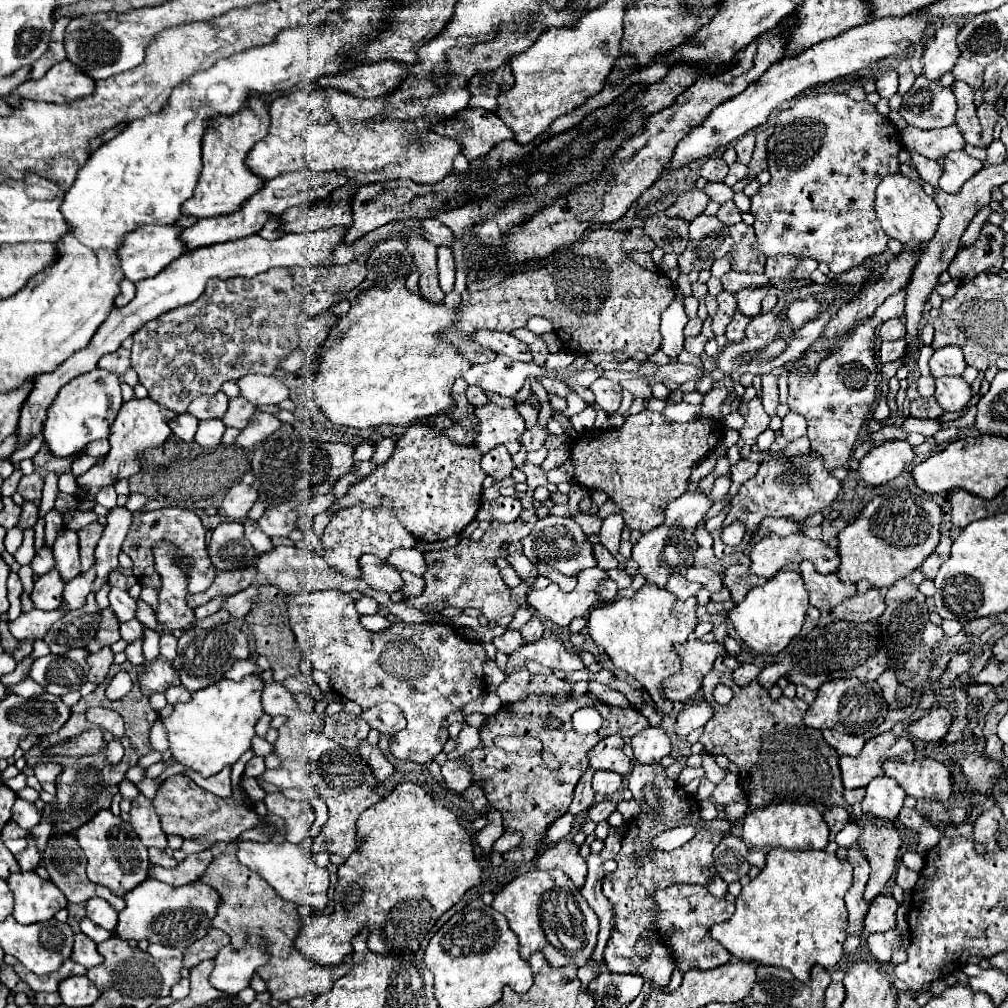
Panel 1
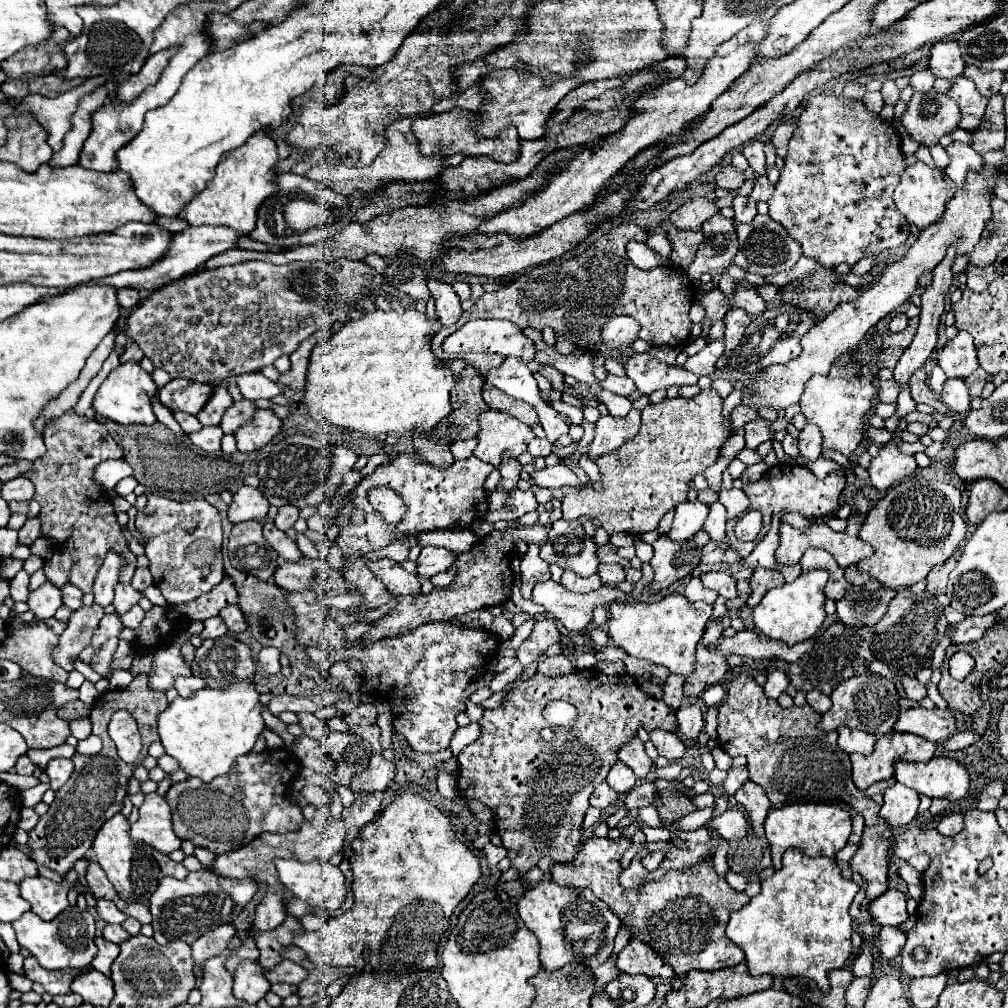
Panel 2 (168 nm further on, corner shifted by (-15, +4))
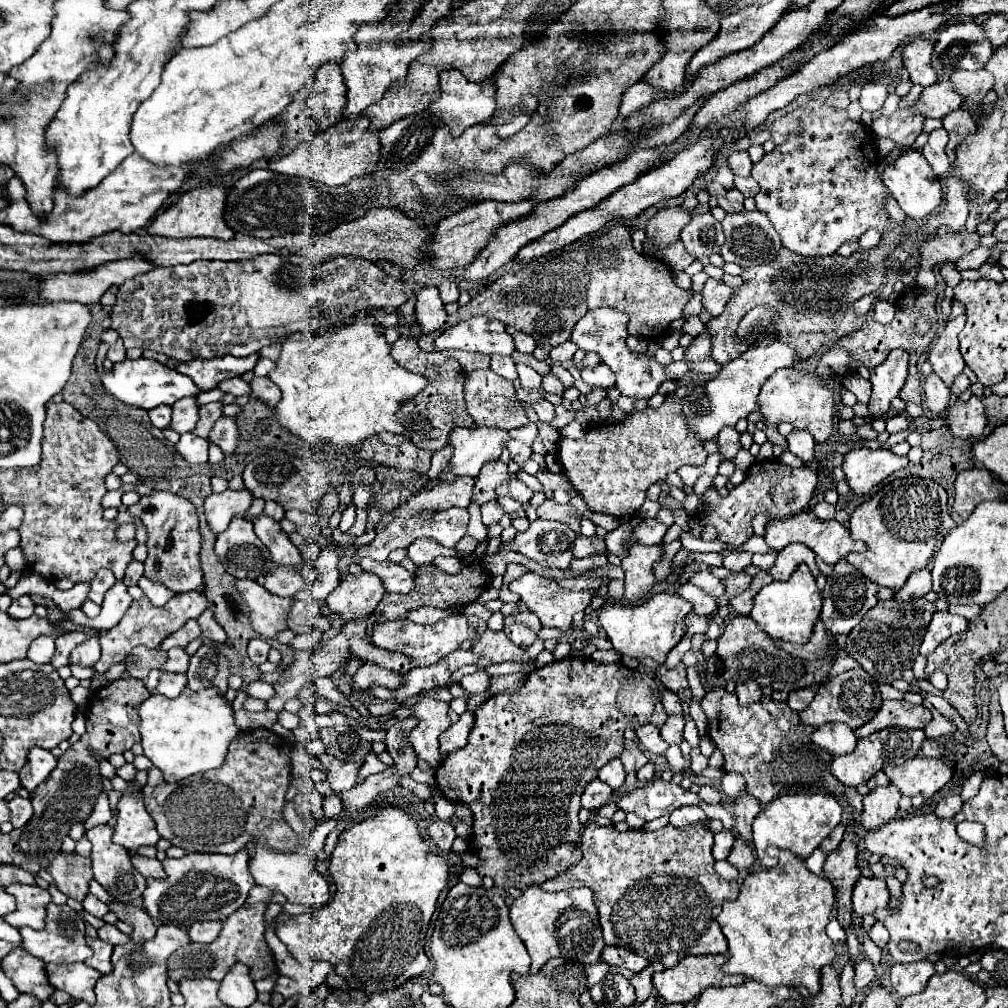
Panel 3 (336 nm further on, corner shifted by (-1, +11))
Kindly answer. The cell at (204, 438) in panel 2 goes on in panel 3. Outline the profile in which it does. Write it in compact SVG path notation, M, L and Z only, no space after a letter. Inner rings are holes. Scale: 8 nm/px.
M186 432L180 436L176 450L192 464L208 460L208 440L198 438L194 432Z

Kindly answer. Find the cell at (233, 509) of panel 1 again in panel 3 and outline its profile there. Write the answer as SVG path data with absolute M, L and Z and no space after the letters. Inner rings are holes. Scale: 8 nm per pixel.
M224 490L220 494L210 494L204 500L204 510L206 510L206 520L210 524L210 528L220 534L222 530L226 530L226 526L230 524L230 520L234 516L244 514L252 504L250 492L244 490Z

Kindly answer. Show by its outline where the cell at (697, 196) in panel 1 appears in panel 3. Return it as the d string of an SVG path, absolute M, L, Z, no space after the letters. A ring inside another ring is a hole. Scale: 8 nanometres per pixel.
M668 206L658 210L646 224L646 234L652 236L656 250L678 240L680 230L692 220L692 212L682 206Z

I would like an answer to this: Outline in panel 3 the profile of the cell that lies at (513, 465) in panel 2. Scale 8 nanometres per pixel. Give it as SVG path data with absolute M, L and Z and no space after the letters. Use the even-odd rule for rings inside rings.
M500 460L486 462L486 466L480 470L480 474L476 478L472 500L478 502L478 504L494 500L496 488L500 484L506 484L508 480L510 480L510 474L508 474L508 466L506 464L502 464Z

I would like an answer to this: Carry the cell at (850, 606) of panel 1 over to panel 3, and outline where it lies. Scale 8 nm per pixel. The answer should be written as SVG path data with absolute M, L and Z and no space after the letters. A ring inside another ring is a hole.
M840 560L834 566L834 572L828 576L826 580L826 588L822 592L824 598L824 606L822 606L822 620L824 626L836 636L836 634L848 634L860 620L862 616L878 602L876 598L876 590L878 586L874 582L870 582L868 578L864 578L854 566L850 566L846 560Z

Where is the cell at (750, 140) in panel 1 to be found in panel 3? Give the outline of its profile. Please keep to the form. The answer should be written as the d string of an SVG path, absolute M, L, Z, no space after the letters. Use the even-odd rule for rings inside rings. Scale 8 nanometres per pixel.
M808 100L802 104L800 120L804 120L804 132L790 136L784 144L776 146L754 166L748 152L744 150L732 152L728 156L730 168L736 176L748 178L752 172L752 178L760 184L760 192L754 198L756 208L770 218L782 238L782 244L802 256L826 256L834 254L844 242L858 240L858 236L870 228L876 228L880 234L886 232L890 226L886 212L888 190L880 180L878 152L872 130L862 122L852 122L846 116L846 110L836 110L822 100Z

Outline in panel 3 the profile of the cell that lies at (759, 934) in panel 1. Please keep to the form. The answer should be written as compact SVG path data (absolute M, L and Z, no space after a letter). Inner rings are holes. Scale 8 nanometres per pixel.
M780 850L780 862L774 868L748 874L740 886L740 896L734 902L724 902L718 914L718 924L728 940L728 962L722 966L726 974L744 974L766 986L806 986L810 994L820 992L820 968L832 964L836 952L834 942L826 934L830 922L830 910L834 906L834 886L812 874L806 868L806 860L798 858L790 850Z

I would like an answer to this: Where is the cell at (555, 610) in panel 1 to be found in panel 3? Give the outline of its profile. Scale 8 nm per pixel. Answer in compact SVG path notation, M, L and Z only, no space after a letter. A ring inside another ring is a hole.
M526 572L524 576L520 576L518 580L514 580L510 584L510 590L516 592L520 596L520 600L530 608L530 612L534 612L542 626L548 626L548 628L560 628L560 630L570 630L572 626L572 616L580 610L586 610L590 606L590 598L592 598L592 592L590 590L582 590L582 592L572 592L572 590L566 590L562 586L558 586L552 578L546 578L546 576L538 576L534 572Z

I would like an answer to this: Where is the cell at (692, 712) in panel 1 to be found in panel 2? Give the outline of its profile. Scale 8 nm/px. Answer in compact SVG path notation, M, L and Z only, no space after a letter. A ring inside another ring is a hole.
M696 705L690 707L680 707L676 711L678 715L678 729L686 739L698 739L702 727L704 727L704 717L702 717L702 709L698 709Z

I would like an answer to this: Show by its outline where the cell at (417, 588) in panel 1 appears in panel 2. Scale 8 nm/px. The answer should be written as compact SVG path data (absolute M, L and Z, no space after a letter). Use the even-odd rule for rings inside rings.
M448 569L448 571L444 571L444 573L438 573L438 575L434 575L434 577L432 577L432 583L434 583L436 587L444 589L444 587L448 587L448 585L452 583L452 579L454 579L456 575L458 575L458 573L456 573L454 569Z

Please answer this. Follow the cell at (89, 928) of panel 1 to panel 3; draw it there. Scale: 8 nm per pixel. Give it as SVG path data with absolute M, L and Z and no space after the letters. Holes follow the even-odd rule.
M105 923L100 930L98 930L98 938L112 944L113 946L125 944L130 940L130 937L119 931L115 926Z

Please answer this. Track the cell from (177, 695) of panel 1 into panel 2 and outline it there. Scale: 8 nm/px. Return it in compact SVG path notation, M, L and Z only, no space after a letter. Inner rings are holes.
M190 675L190 677L178 677L174 687L176 687L176 691L178 691L180 697L190 697L194 691L204 689L204 681L200 681L200 677L194 677L194 675Z

